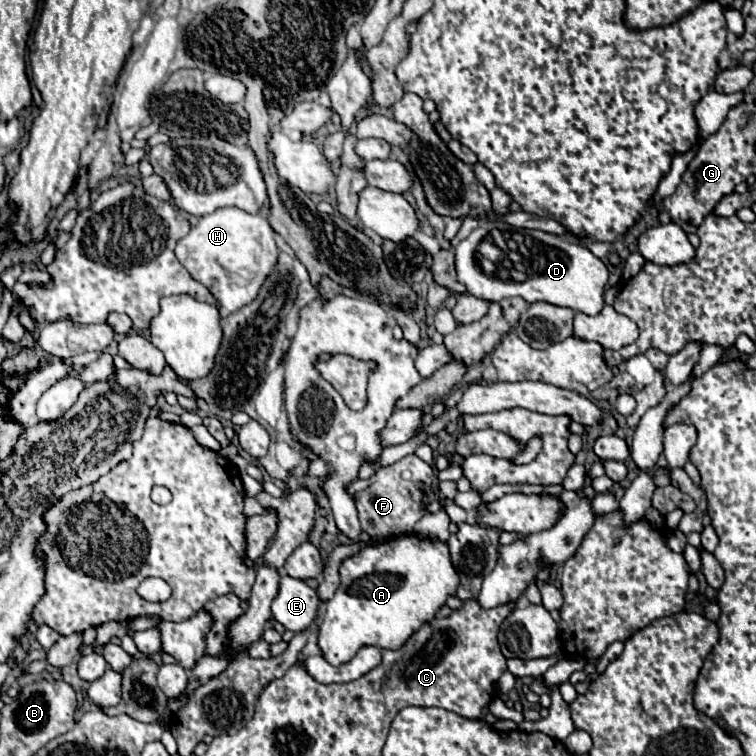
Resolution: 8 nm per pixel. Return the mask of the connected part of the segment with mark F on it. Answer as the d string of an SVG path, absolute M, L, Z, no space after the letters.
M409 454L399 462L379 468L375 476L367 480L357 480L349 486L349 494L355 498L355 506L359 512L361 530L371 538L393 538L405 536L413 532L413 526L425 514L427 488L433 484L433 468L423 462L419 456Z

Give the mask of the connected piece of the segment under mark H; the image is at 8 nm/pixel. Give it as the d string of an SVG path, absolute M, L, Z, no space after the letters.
M219 208L213 214L201 216L199 222L183 238L179 238L175 254L187 272L211 290L221 316L233 314L257 296L279 256L273 240L273 228L267 218L247 214L239 208Z

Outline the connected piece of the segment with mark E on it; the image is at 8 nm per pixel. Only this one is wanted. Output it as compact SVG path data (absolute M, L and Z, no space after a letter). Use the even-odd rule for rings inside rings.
M281 574L279 592L271 604L273 618L291 632L309 628L317 618L319 596L303 580Z

